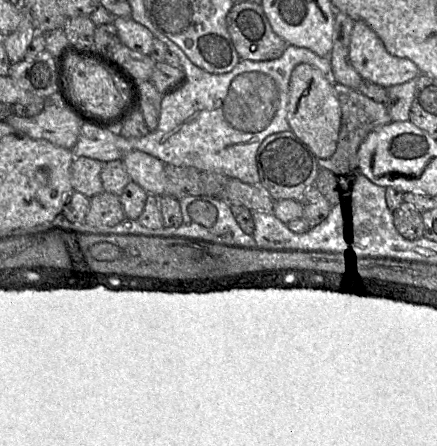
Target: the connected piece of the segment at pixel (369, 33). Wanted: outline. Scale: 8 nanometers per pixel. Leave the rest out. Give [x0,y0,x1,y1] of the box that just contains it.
[349,21,421,88]

